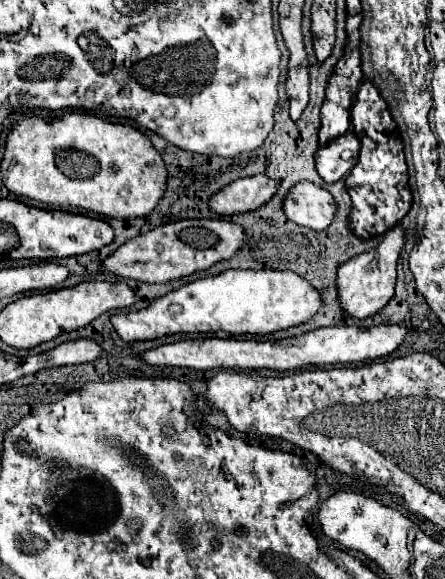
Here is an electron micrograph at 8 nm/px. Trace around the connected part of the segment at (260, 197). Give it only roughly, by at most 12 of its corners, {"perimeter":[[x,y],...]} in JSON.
{"perimeter":[[265,174],[235,180],[211,198],[217,214],[251,212],[277,194]]}

